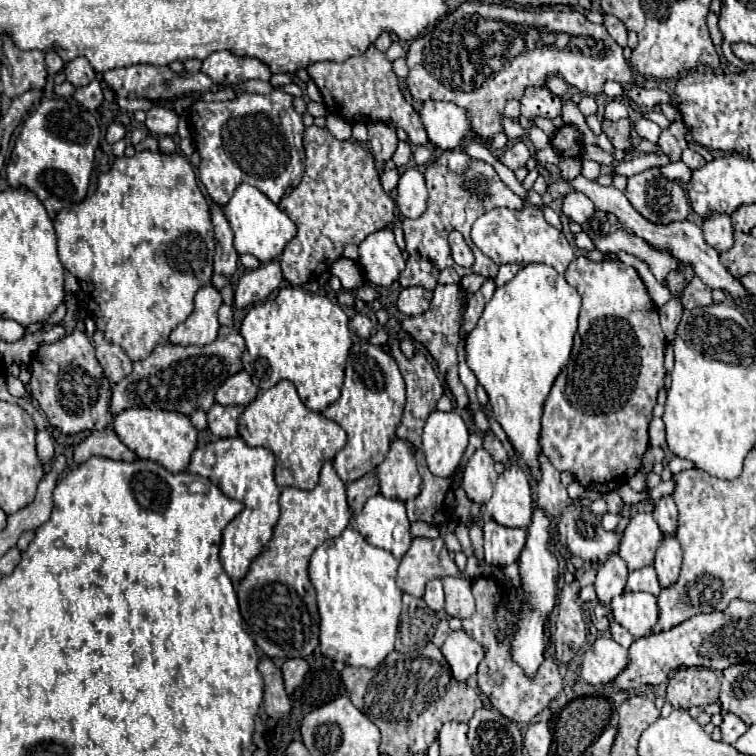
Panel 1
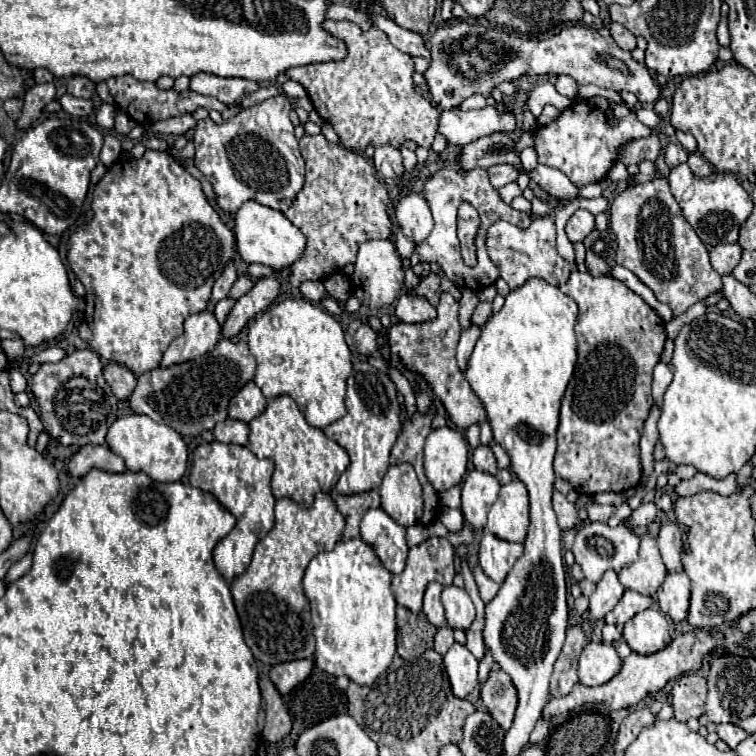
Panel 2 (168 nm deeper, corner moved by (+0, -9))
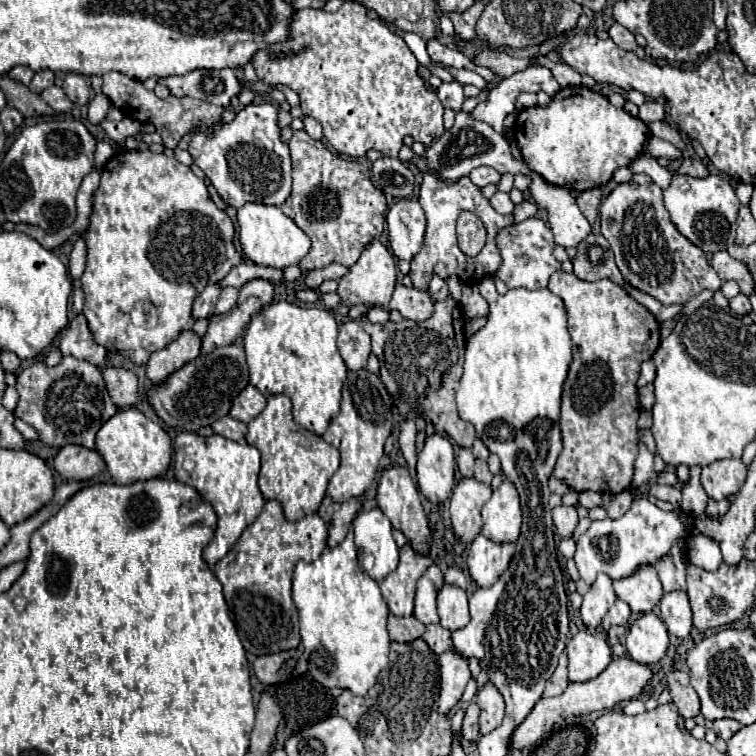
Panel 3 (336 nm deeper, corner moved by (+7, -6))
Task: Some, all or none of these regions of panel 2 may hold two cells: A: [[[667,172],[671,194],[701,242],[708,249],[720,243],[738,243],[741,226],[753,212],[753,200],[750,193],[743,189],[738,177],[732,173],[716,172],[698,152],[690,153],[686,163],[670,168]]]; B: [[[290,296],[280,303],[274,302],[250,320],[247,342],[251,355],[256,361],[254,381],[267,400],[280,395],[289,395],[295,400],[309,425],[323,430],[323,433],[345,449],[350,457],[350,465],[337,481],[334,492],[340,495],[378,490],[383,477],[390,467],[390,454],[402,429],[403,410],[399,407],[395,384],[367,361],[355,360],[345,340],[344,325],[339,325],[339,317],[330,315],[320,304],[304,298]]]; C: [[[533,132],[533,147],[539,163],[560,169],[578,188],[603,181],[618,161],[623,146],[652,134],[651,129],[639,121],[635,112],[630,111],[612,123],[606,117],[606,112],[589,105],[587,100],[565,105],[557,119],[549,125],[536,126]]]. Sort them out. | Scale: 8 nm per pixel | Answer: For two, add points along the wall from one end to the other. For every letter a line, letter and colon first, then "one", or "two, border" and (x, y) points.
A: two, border (686, 163), (695, 175), (706, 176), (714, 170)
B: two, border (354, 361), (352, 371), (346, 379), (344, 396), (346, 413), (321, 429)
C: one

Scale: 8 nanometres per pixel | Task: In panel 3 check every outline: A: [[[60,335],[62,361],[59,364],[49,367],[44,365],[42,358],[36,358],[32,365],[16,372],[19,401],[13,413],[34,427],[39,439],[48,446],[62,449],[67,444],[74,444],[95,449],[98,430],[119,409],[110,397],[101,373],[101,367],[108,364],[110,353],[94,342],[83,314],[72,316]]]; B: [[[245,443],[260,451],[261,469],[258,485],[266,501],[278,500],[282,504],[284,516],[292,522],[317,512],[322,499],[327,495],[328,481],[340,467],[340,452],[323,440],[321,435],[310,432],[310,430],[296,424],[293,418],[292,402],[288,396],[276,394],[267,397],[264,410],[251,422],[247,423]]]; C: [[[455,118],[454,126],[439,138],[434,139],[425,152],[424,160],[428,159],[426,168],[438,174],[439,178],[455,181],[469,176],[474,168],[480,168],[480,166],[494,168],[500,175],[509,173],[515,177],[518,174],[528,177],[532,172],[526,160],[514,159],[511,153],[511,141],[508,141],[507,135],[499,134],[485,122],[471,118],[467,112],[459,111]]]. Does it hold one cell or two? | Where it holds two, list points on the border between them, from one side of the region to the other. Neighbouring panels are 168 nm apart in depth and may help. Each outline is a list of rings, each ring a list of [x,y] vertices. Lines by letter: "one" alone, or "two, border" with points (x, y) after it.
A: two, border (62, 357), (73, 355), (87, 361), (92, 361), (100, 367)
B: one
C: one

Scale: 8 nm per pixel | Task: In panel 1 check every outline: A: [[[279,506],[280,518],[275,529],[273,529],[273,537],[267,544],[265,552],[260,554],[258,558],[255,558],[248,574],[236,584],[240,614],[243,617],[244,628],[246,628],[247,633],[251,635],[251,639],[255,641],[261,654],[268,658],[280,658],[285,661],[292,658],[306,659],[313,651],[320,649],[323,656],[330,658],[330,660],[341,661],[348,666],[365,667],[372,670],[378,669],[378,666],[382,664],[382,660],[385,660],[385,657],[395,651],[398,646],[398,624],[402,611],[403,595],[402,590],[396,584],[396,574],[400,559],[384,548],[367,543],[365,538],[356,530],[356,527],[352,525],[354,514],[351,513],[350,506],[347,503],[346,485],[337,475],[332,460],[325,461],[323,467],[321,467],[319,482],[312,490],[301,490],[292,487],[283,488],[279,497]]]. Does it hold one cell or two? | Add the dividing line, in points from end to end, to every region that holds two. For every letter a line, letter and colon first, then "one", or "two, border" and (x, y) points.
A: two, border (352, 525), (323, 541), (310, 555), (308, 578), (316, 592), (318, 648)

